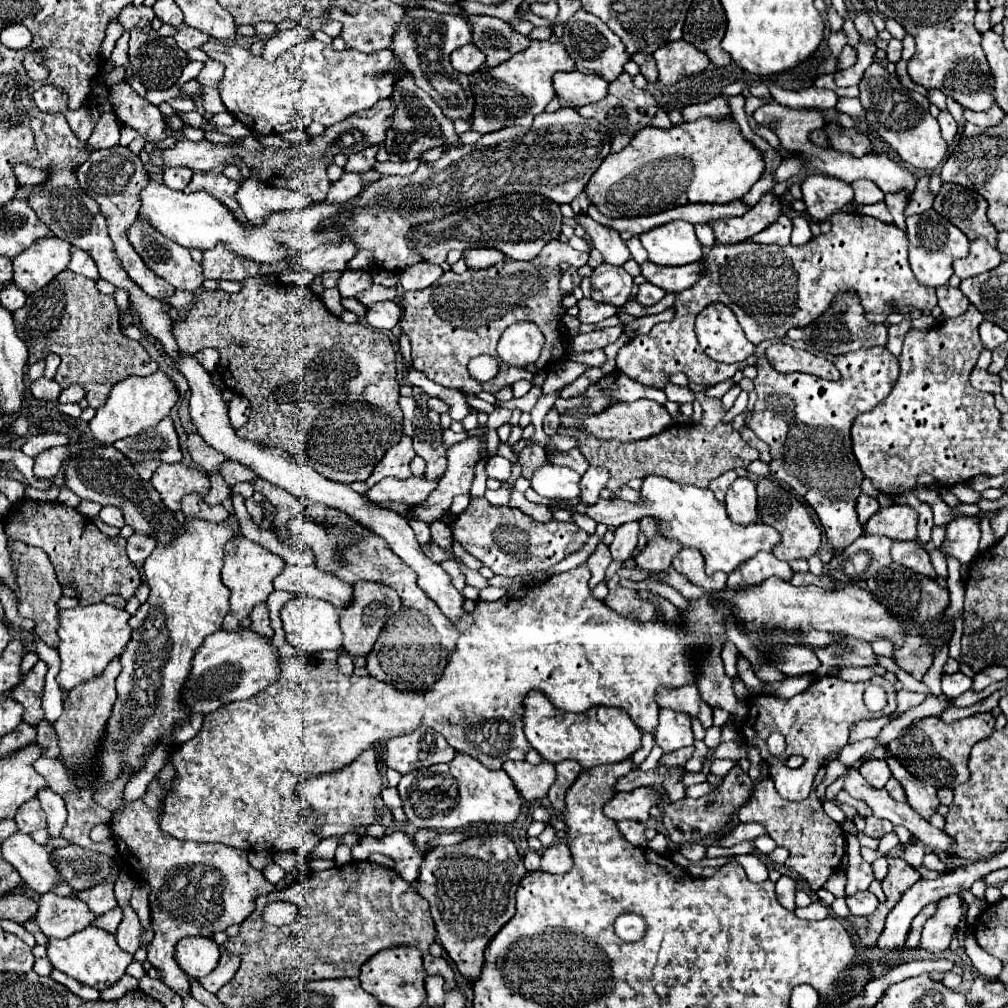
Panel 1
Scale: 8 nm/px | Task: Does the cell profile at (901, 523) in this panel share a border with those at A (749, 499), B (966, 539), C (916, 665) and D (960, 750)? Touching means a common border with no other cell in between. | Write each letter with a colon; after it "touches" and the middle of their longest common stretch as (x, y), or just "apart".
A: apart
B: apart
C: apart
D: apart

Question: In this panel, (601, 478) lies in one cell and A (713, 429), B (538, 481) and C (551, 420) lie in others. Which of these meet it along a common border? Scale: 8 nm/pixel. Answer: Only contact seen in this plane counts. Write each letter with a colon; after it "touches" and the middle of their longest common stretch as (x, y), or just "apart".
A: touches (606, 468)
B: touches (580, 488)
C: apart

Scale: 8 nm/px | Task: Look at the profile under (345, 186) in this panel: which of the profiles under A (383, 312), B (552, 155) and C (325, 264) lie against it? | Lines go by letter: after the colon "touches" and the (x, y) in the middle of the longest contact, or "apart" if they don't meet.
A: apart
B: touches (347, 200)
C: apart

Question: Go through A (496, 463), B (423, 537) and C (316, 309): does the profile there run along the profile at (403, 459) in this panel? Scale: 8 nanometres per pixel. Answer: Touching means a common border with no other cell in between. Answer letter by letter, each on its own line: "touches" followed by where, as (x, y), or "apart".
A: apart
B: apart
C: touches (383, 456)

